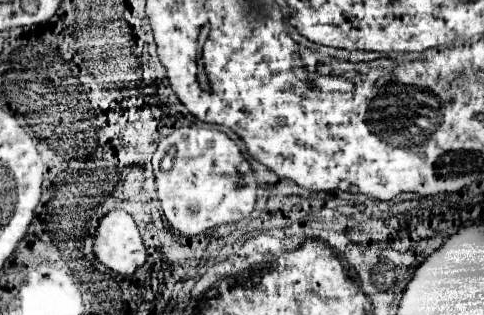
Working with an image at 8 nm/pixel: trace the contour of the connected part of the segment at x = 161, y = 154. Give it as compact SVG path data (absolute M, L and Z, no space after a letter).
M179 128L163 138L153 154L157 198L163 214L181 234L201 234L209 228L239 222L255 208L257 182L239 146L215 128Z

